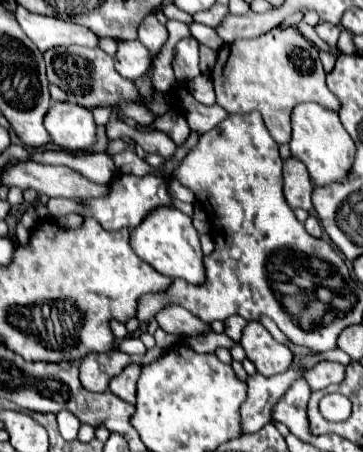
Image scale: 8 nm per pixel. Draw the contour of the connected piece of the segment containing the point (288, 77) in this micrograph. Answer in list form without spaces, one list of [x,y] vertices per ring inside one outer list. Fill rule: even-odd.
[[[272,28],[252,38],[222,44],[212,70],[216,102],[230,114],[248,114],[258,110],[278,144],[290,142],[291,114],[300,102],[316,102],[338,112],[340,102],[326,86],[326,72],[318,58],[318,48],[308,42],[296,28]]]

